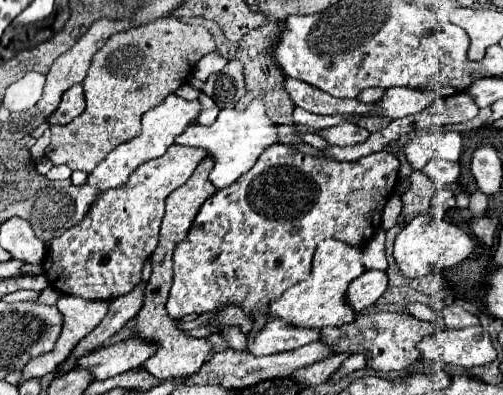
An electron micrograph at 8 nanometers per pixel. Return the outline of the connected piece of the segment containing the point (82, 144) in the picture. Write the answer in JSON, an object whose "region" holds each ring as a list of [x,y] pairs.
{"region":[[[175,16],[157,18],[149,24],[113,34],[93,56],[83,80],[87,108],[71,124],[51,126],[53,140],[45,156],[55,166],[65,164],[71,170],[93,172],[113,148],[139,136],[141,116],[185,84],[195,64],[213,50],[215,40],[203,26],[185,24]]]}

